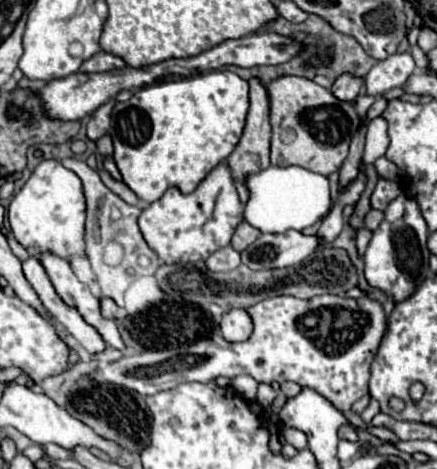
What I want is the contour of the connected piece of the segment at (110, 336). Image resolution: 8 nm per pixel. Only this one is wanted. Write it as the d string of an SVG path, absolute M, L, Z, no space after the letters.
M44 252L40 254L40 260L42 260L42 266L46 268L52 284L54 284L54 290L56 294L72 308L76 308L80 312L80 316L92 324L102 336L104 340L120 350L120 352L128 352L128 348L124 346L122 338L120 338L120 332L116 328L116 324L112 320L104 320L102 314L100 314L100 302L98 298L90 292L90 288L86 284L82 284L74 270L70 268L70 262L64 260L64 258L58 258L50 252Z

